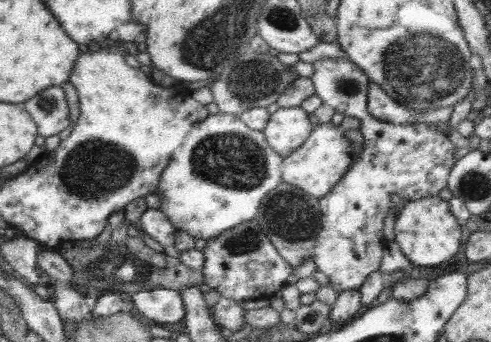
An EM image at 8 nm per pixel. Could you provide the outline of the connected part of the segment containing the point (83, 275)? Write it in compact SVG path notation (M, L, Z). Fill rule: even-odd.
M95 239L92 240L92 243L89 241L70 241L61 242L57 248L73 268L73 277L70 283L77 290L81 290L82 286L86 286L90 289L96 288L96 290L103 293L125 292L132 295L138 291L153 290L156 286L166 286L166 288L182 292L182 288L199 286L205 280L201 270L188 268L182 262L178 262L175 266L164 270L162 268L154 269L144 260L137 262L135 254L130 252L130 249L125 245L125 241L117 244L110 240L107 245L101 245Z

